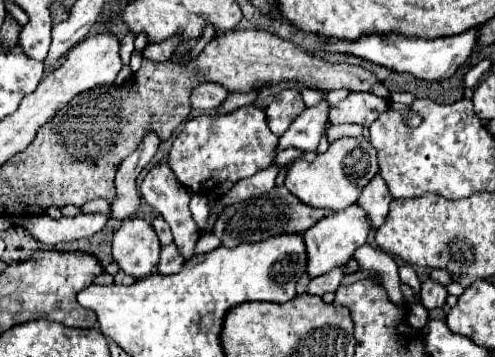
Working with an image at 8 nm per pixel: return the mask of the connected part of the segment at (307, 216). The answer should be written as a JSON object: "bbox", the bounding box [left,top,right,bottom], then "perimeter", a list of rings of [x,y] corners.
{"bbox":[214,186,332,248],"perimeter":[[[276,186],[268,194],[228,206],[216,220],[214,234],[222,240],[222,246],[234,248],[244,242],[260,242],[278,234],[304,234],[308,228],[312,228],[320,218],[328,214],[332,214],[332,210],[312,208],[300,202],[286,186]]]}

